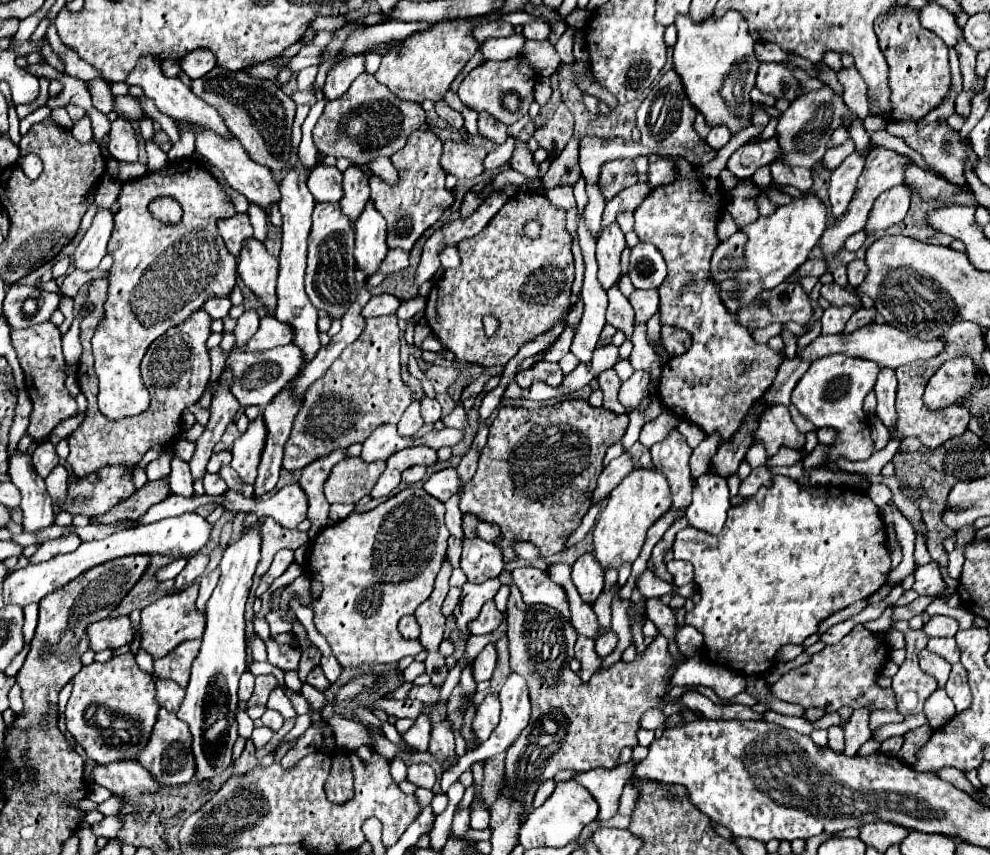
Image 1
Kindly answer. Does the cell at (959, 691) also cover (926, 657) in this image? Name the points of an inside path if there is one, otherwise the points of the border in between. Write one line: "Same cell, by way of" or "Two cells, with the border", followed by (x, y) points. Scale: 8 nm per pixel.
Two cells, with the border (944, 688), (944, 686), (947, 684), (952, 669), (952, 664)

